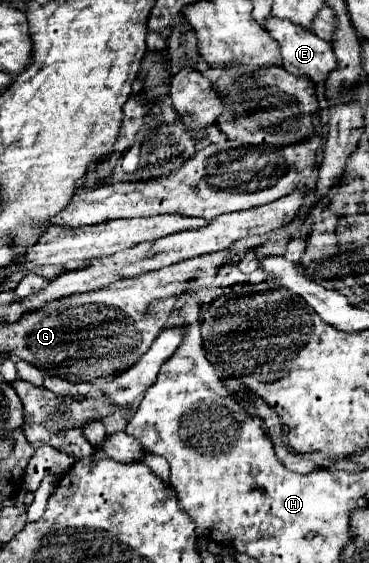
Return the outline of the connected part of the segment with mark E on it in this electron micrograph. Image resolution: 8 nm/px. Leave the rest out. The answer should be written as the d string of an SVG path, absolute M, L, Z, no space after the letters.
M270 18L270 26L266 26L270 36L278 42L280 52L282 52L282 60L284 60L284 68L294 74L294 76L306 76L310 78L314 84L326 82L328 74L336 68L336 56L332 50L332 44L324 42L322 38L318 38L314 32L302 30L300 26L294 26L286 20L280 18Z

